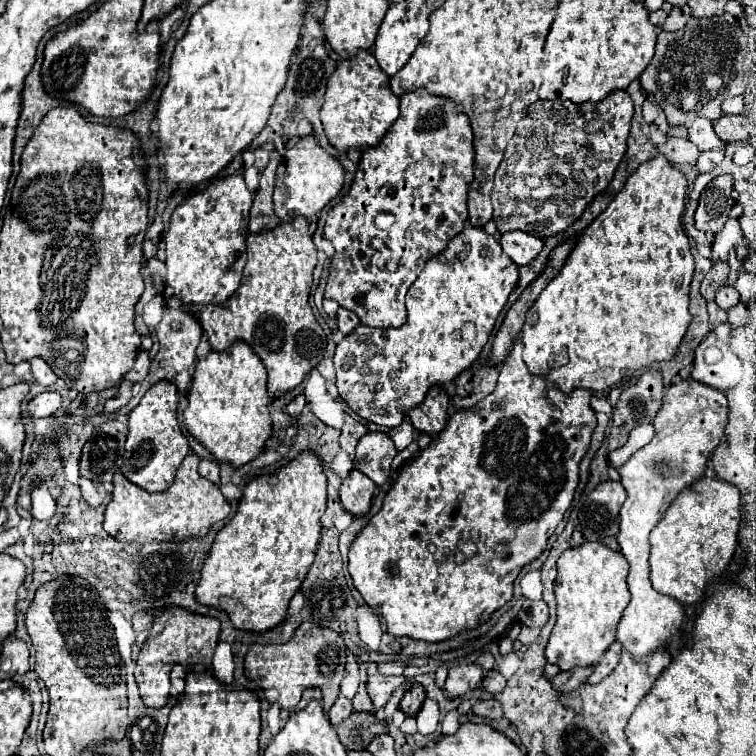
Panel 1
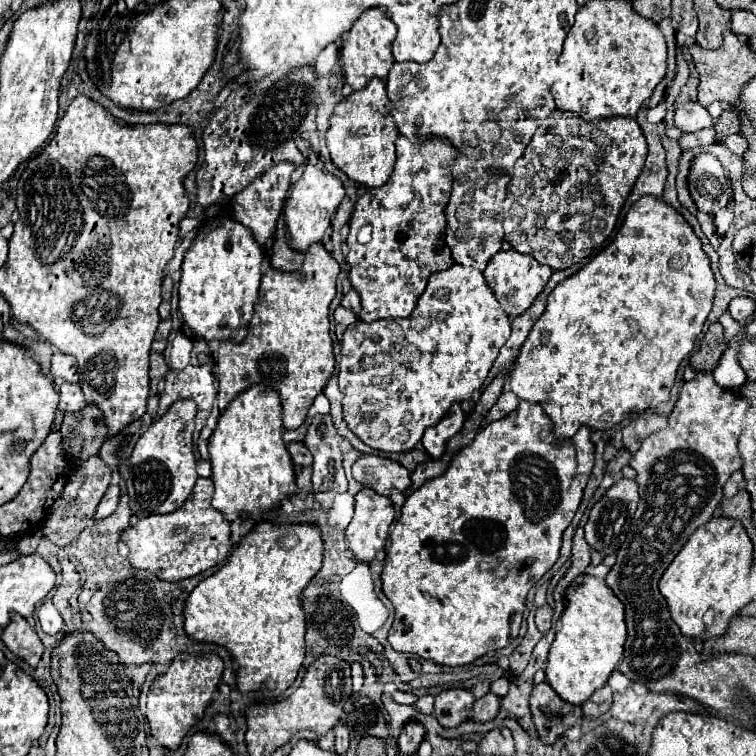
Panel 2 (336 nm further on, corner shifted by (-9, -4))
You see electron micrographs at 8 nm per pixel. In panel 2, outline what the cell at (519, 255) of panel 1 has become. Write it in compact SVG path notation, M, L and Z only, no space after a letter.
M513 248L507 250L507 252L503 252L503 250L497 252L497 254L489 260L489 264L487 264L485 272L483 272L487 284L491 286L491 290L495 292L495 296L499 298L503 310L505 310L509 316L519 316L519 314L523 314L523 312L533 304L533 300L537 298L537 294L543 290L543 286L547 284L547 280L549 280L551 274L553 274L551 268L541 266L533 256L519 254L519 252L513 250Z

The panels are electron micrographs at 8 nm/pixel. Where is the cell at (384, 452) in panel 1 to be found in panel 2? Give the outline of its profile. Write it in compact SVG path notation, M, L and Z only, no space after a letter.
M361 454L353 464L353 478L381 496L391 496L393 492L403 492L411 486L409 472L399 462L377 454Z

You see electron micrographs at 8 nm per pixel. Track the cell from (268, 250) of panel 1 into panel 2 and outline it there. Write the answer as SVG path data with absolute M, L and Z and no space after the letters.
M321 242L311 244L305 252L305 262L299 272L279 272L275 268L265 270L247 336L239 344L227 340L219 342L219 410L251 384L267 384L281 396L283 426L295 430L303 424L309 406L335 370L329 334L329 304L335 298L337 276L339 264Z

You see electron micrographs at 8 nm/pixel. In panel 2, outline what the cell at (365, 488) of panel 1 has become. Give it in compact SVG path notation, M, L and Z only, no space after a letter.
M363 488L355 496L355 514L345 538L357 560L371 562L385 548L393 520L395 510L387 496L379 496L373 488Z

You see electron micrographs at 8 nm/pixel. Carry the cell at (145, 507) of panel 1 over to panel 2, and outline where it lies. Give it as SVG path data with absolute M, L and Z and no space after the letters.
M198 477L191 495L180 508L169 514L149 515L137 526L123 530L121 540L129 546L131 566L151 570L161 580L179 582L221 564L231 549L231 522L212 507L212 496L212 480Z

